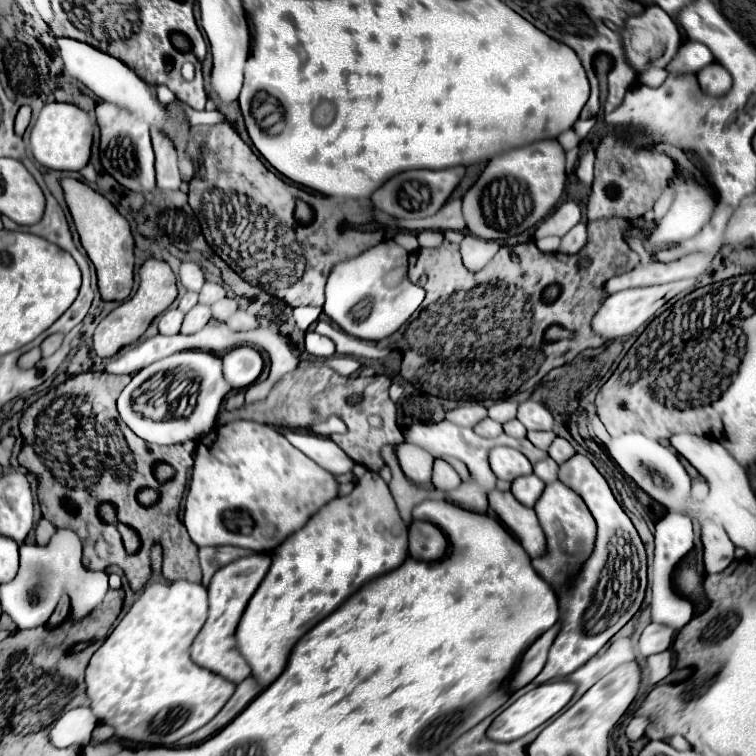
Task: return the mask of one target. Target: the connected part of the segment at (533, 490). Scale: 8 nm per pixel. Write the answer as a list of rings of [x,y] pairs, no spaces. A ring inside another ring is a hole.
[[[529,474],[529,476],[521,476],[521,478],[513,480],[511,492],[521,504],[531,508],[531,506],[535,506],[539,496],[543,494],[543,488],[545,488],[543,480],[539,480],[535,474]]]

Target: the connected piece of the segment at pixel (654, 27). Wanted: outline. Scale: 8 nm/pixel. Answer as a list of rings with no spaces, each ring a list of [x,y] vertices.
[[[655,4],[647,6],[641,16],[629,18],[621,34],[623,34],[623,46],[627,50],[627,58],[637,68],[637,72],[643,72],[647,66],[665,68],[665,64],[675,56],[675,50],[681,42],[677,24]]]

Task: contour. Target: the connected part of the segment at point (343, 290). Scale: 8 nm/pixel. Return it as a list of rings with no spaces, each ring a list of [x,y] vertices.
[[[383,240],[361,256],[333,268],[325,288],[323,312],[355,338],[383,340],[409,320],[423,298],[425,290],[407,278],[407,250],[395,240]]]

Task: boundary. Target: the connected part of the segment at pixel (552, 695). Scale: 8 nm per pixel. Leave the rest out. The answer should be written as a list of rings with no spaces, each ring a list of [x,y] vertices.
[[[559,680],[559,682],[547,682],[541,684],[539,688],[523,694],[517,702],[513,702],[507,710],[503,710],[491,724],[491,728],[487,730],[487,736],[495,742],[511,742],[511,740],[519,740],[525,734],[529,734],[531,730],[535,730],[537,726],[545,724],[549,718],[553,718],[557,712],[561,712],[569,700],[573,698],[577,690],[577,684],[567,682],[567,680]]]

